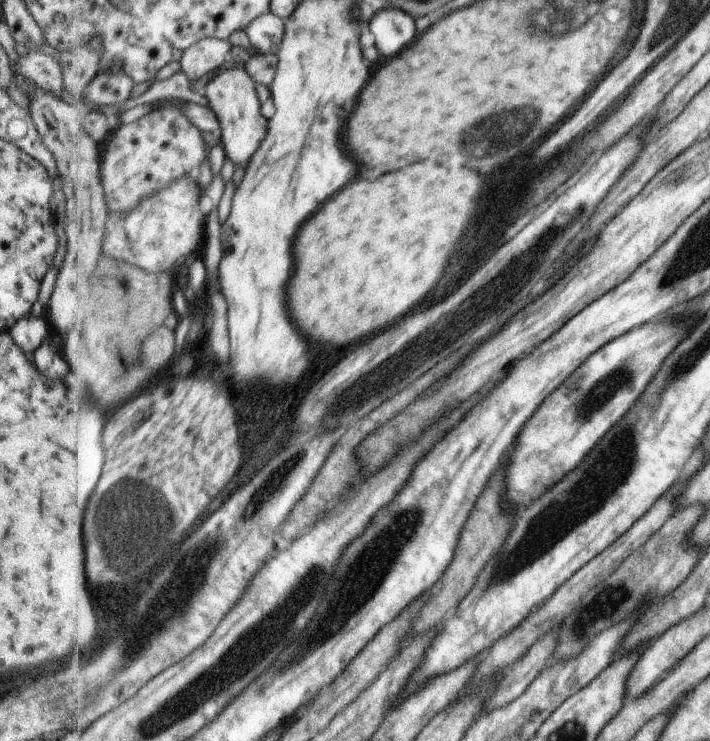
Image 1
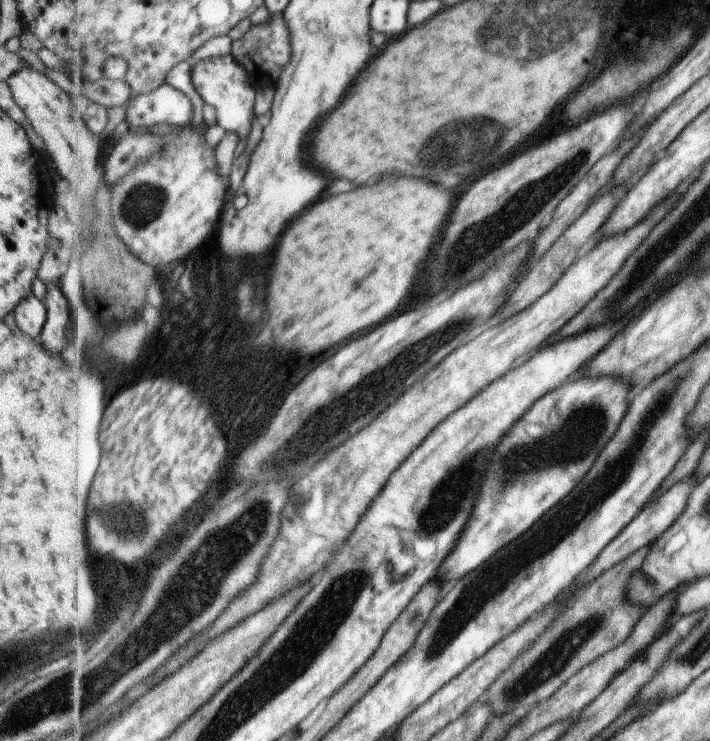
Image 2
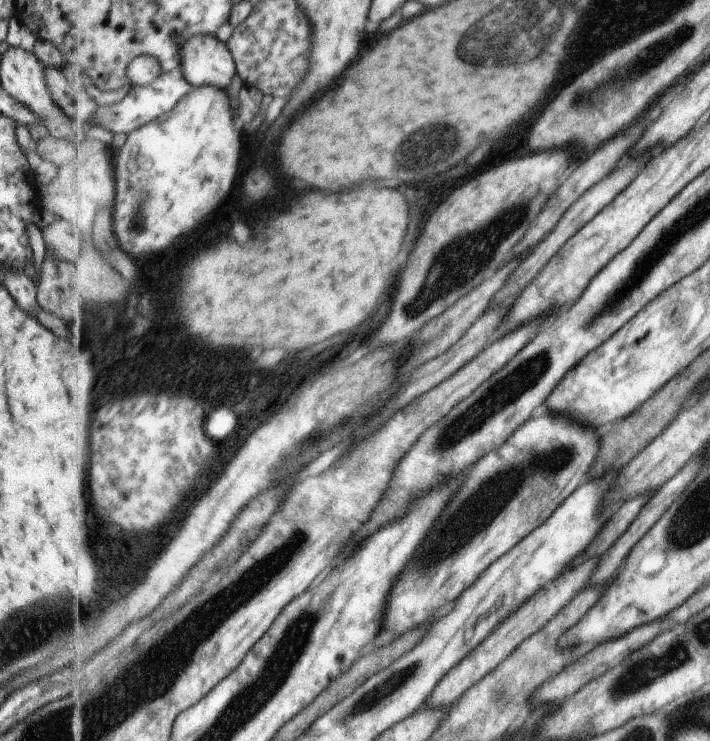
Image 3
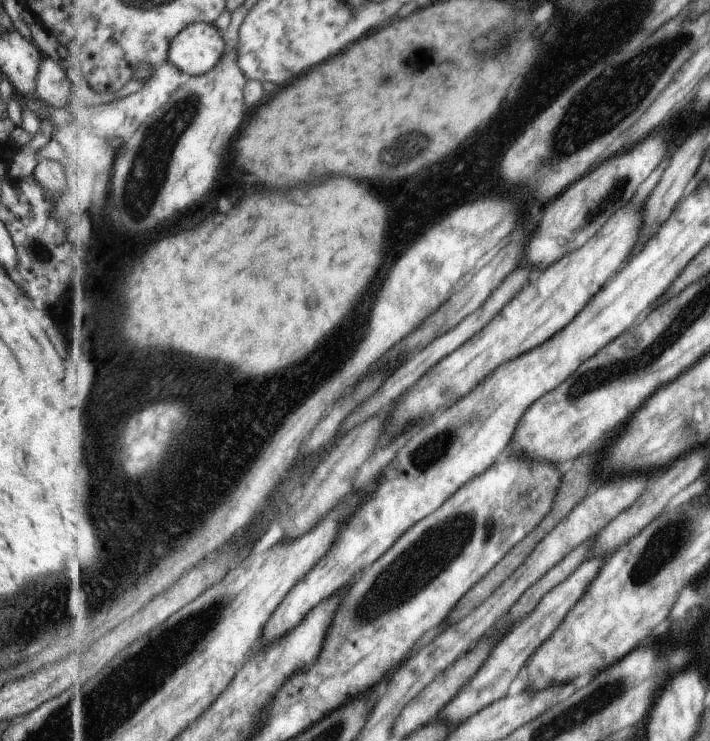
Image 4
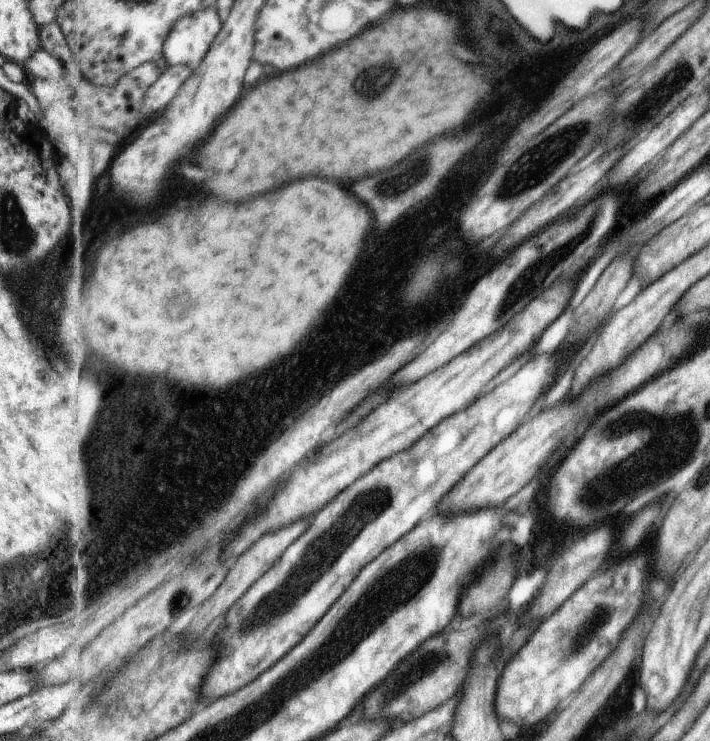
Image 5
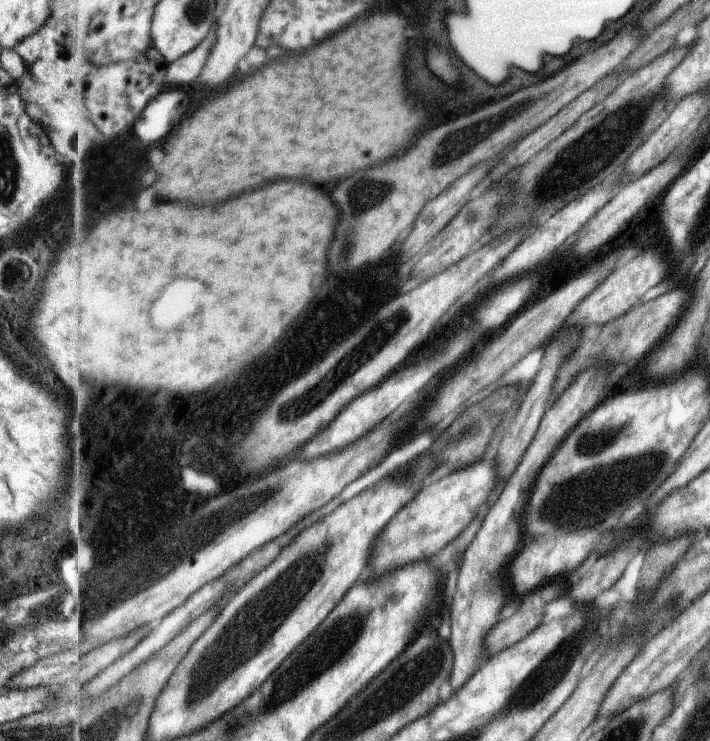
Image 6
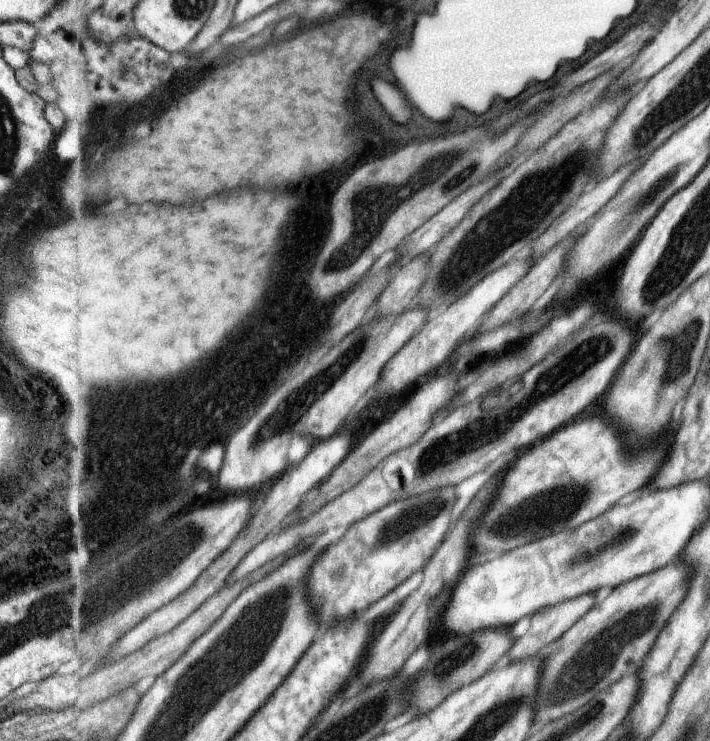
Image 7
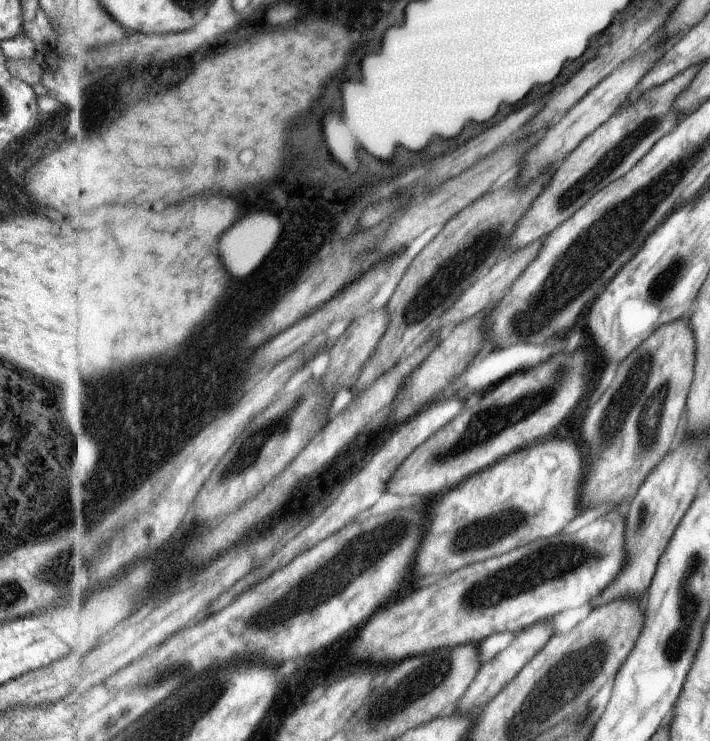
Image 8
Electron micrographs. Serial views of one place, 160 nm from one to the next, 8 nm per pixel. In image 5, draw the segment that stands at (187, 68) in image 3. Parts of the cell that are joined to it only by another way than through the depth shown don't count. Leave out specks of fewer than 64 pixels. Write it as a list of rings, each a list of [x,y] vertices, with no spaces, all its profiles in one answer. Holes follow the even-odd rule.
[[[215,7],[185,16],[176,24],[165,42],[164,58],[168,66],[199,66],[222,28],[223,22]]]

